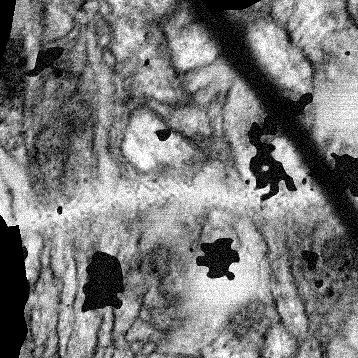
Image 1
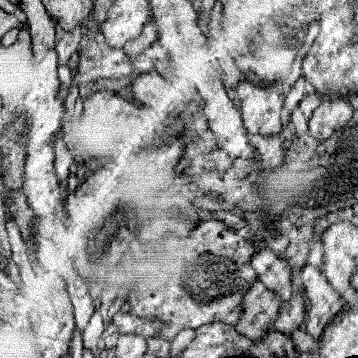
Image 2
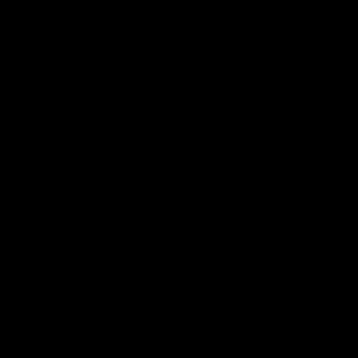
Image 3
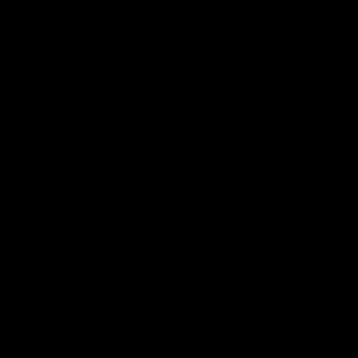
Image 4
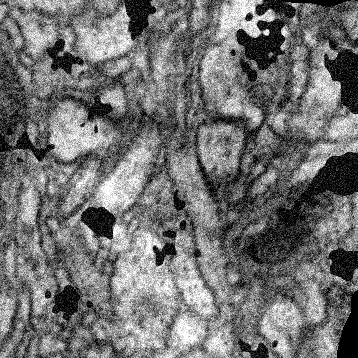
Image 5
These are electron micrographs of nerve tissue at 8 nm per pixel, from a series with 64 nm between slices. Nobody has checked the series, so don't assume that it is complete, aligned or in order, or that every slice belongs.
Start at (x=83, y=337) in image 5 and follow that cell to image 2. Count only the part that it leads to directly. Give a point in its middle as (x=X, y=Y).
(x=107, y=299)

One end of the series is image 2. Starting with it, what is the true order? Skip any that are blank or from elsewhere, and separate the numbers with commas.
2, 1, 5

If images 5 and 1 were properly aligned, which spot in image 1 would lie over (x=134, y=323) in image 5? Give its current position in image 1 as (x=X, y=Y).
(x=230, y=334)

